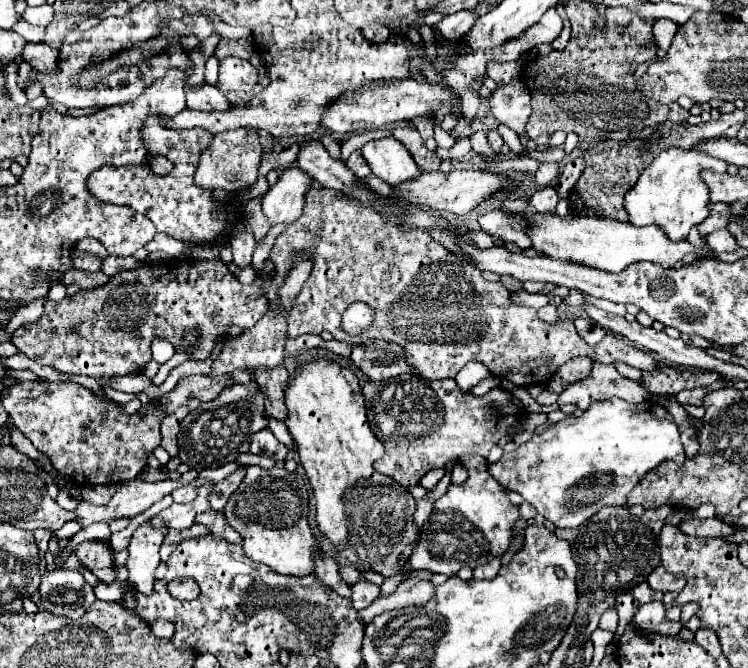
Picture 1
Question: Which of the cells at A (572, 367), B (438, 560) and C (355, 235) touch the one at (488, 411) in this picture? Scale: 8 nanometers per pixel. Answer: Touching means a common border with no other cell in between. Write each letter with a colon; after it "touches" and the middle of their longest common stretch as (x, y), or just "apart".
A: apart
B: touches (474, 454)
C: touches (432, 379)

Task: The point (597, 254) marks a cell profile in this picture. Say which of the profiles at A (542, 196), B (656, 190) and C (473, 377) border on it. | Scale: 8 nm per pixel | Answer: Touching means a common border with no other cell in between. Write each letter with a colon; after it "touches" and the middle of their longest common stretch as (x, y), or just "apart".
A: touches (537, 212)
B: touches (658, 228)
C: apart

